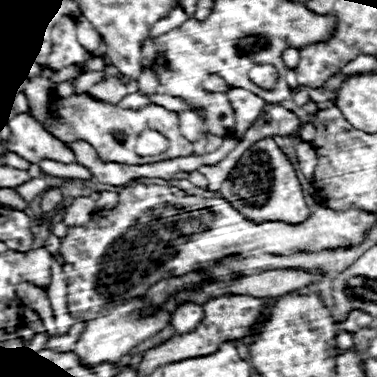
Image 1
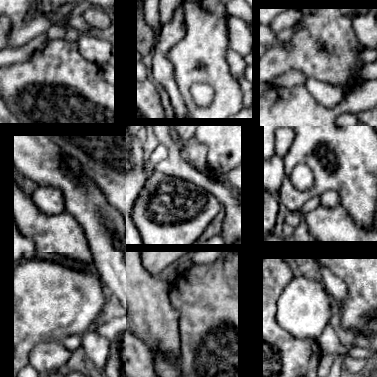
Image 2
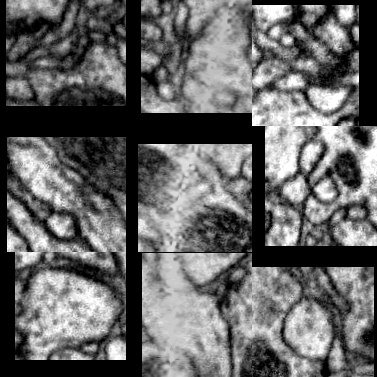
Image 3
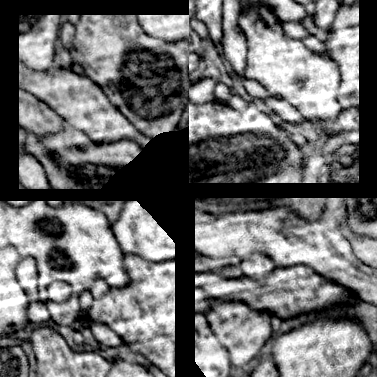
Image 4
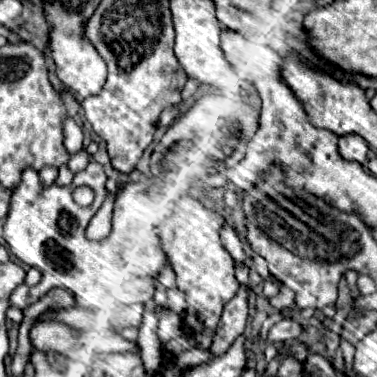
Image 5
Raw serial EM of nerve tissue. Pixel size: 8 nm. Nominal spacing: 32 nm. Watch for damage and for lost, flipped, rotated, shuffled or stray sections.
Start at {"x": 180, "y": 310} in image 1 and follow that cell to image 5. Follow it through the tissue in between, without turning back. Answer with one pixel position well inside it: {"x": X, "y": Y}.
{"x": 350, "y": 147}

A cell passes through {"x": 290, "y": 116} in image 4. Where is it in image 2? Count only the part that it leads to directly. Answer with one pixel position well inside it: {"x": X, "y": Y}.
{"x": 225, "y": 350}

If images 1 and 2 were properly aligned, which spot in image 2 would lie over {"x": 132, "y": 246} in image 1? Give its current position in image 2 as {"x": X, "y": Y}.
{"x": 78, "y": 111}

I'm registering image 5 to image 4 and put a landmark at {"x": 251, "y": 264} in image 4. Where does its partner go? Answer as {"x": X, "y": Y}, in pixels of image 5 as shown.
{"x": 354, "y": 155}

